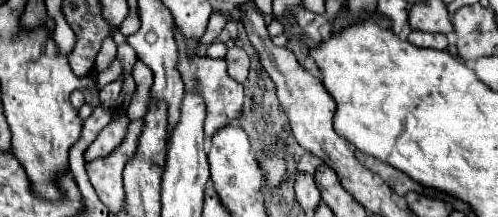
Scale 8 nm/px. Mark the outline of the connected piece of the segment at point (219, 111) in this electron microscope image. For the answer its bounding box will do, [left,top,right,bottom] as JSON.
[175,30,243,138]

